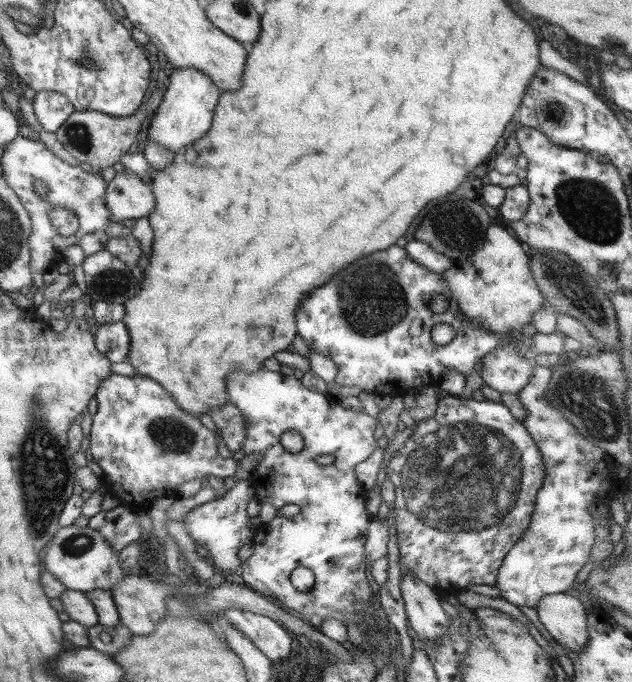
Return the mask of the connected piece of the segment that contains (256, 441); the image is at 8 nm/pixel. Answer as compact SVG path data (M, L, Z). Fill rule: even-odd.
M263 368L255 369L253 372L244 373L243 371L231 371L231 374L226 374L224 376L224 382L226 391L226 400L229 401L233 406L236 406L241 412L241 416L244 420L244 427L246 428L246 433L243 439L243 442L240 446L240 451L246 454L259 454L259 460L257 465L252 469L249 473L249 477L251 479L250 485L253 487L255 497L259 504L271 504L275 509L282 507L284 504L297 504L299 506L299 511L296 515L291 518L285 518L281 515L276 515L270 522L267 523L267 530L259 530L259 536L257 536L257 532L253 531L253 554L240 565L239 575L243 579L244 586L249 587L250 590L253 590L256 594L265 596L270 596L271 598L277 600L284 605L284 609L293 613L294 615L298 615L302 620L305 621L308 616L311 614L315 614L315 616L319 616L319 618L335 618L335 620L339 620L341 624L347 626L347 624L355 624L355 626L361 626L362 634L364 641L368 642L368 646L370 646L370 650L373 651L373 660L377 661L378 659L375 656L375 650L377 650L377 646L379 646L379 640L377 639L377 634L381 634L381 638L383 640L389 640L389 622L385 620L384 617L379 617L373 615L375 612L375 608L373 608L373 602L371 602L371 598L373 598L373 592L371 591L371 587L369 587L369 582L366 578L366 568L365 568L365 554L364 554L364 545L365 540L367 539L367 528L369 520L371 519L371 515L367 512L365 508L365 490L360 487L360 484L356 481L353 475L353 467L355 464L359 464L362 460L365 460L377 448L377 443L375 438L373 437L373 429L375 426L376 420L367 415L362 411L353 411L350 409L343 409L338 402L338 399L330 396L329 394L323 394L320 392L315 392L312 390L307 390L301 383L299 379L299 375L282 375L279 371L270 371ZM287 430L295 430L295 432L299 433L303 439L303 447L299 452L290 453L285 451L283 447L279 444L279 436L281 436L282 432ZM325 454L331 454L334 460L328 465L321 465L315 462L315 458L317 456L325 456ZM303 567L309 569L309 571L313 572L313 586L309 588L309 590L305 590L305 592L297 592L293 586L291 586L291 582L289 582L289 574L293 568Z

